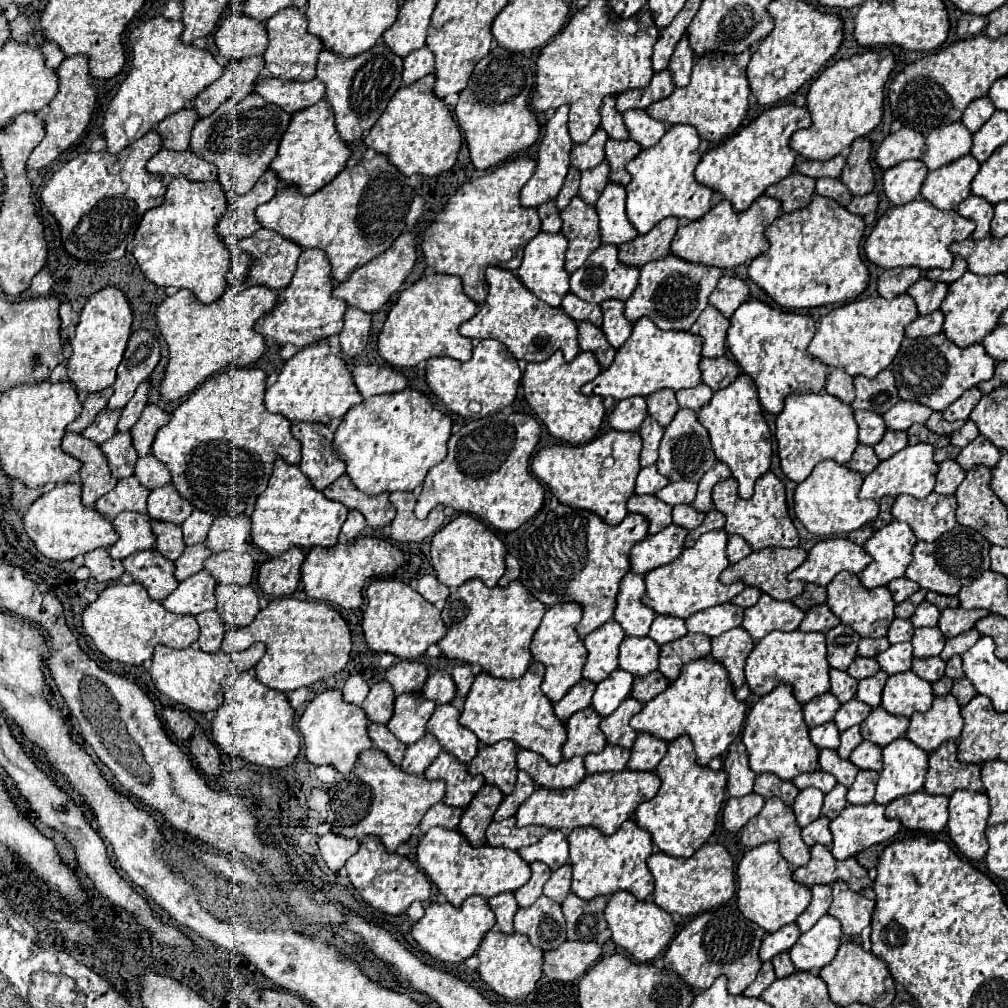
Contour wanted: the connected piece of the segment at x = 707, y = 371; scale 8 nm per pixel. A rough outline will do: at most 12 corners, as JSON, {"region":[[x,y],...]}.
{"region":[[725,356],[699,362],[701,382],[713,392],[727,388],[739,368]]}

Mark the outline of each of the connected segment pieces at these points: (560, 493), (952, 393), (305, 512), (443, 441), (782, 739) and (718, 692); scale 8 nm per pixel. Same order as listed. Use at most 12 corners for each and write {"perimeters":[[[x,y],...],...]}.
{"perimeters":[[[637,432],[549,446],[531,470],[617,526],[641,470]],[[905,338],[891,362],[901,400],[943,412],[993,376],[981,344]],[[277,460],[251,514],[269,556],[335,546],[347,508]],[[405,388],[351,408],[335,456],[369,496],[423,484],[451,418]],[[779,684],[751,708],[743,744],[755,774],[817,770],[803,706]],[[707,656],[631,718],[665,742],[689,736],[707,766],[741,734],[745,704]]]}

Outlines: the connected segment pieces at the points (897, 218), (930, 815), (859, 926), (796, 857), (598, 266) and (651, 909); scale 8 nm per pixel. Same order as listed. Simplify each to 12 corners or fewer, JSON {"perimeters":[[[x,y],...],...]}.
{"perimeters":[[[889,208],[865,240],[881,268],[951,268],[955,210]],[[919,790],[887,806],[909,830],[941,832],[947,796]],[[833,884],[827,914],[843,934],[859,936],[869,926],[875,900]],[[781,800],[741,830],[745,846],[777,842],[795,868],[809,862],[795,814]],[[603,244],[571,274],[571,294],[625,302],[639,270]],[[615,892],[611,940],[651,962],[675,936],[671,914]]]}

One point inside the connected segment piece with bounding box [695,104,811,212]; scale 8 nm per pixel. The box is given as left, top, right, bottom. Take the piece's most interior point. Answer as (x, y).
(740, 168)

